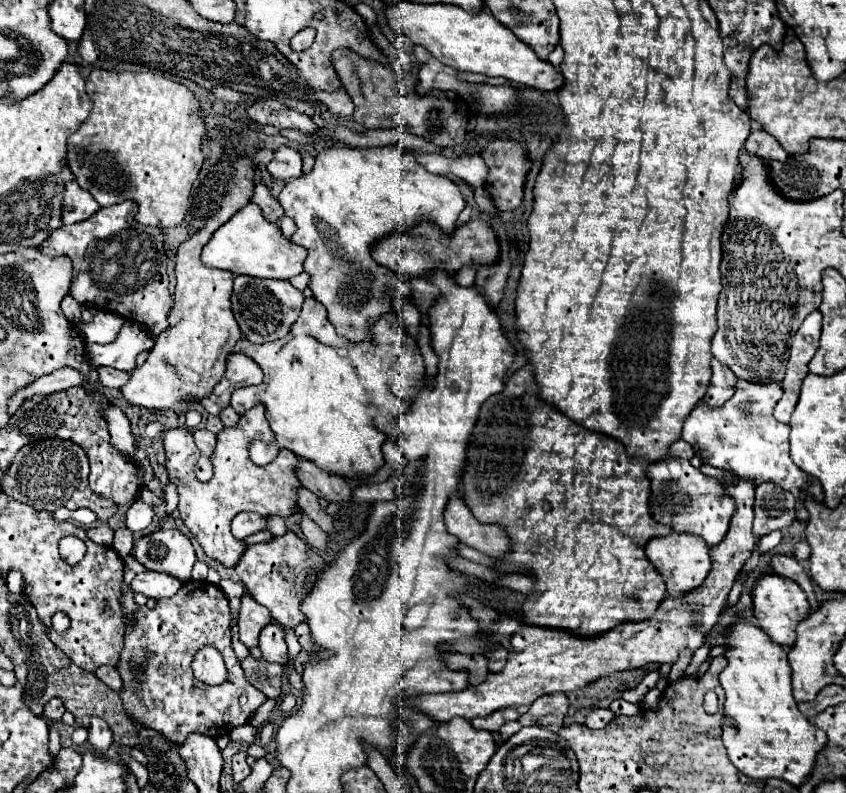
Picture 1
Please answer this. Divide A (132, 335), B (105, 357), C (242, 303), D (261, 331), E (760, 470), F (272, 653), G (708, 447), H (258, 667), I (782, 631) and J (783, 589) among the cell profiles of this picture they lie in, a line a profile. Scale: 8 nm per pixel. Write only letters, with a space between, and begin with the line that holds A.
A B
C D
E G
F
H
I J

